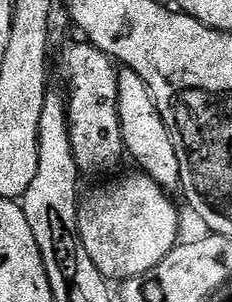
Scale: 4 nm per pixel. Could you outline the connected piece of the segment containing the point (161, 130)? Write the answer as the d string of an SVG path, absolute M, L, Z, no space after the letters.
M122 68L118 73L118 117L122 127L122 142L128 156L131 156L142 167L139 169L152 177L160 187L167 190L177 189L180 164L170 132L156 110L148 86L144 86L144 82L131 68Z

